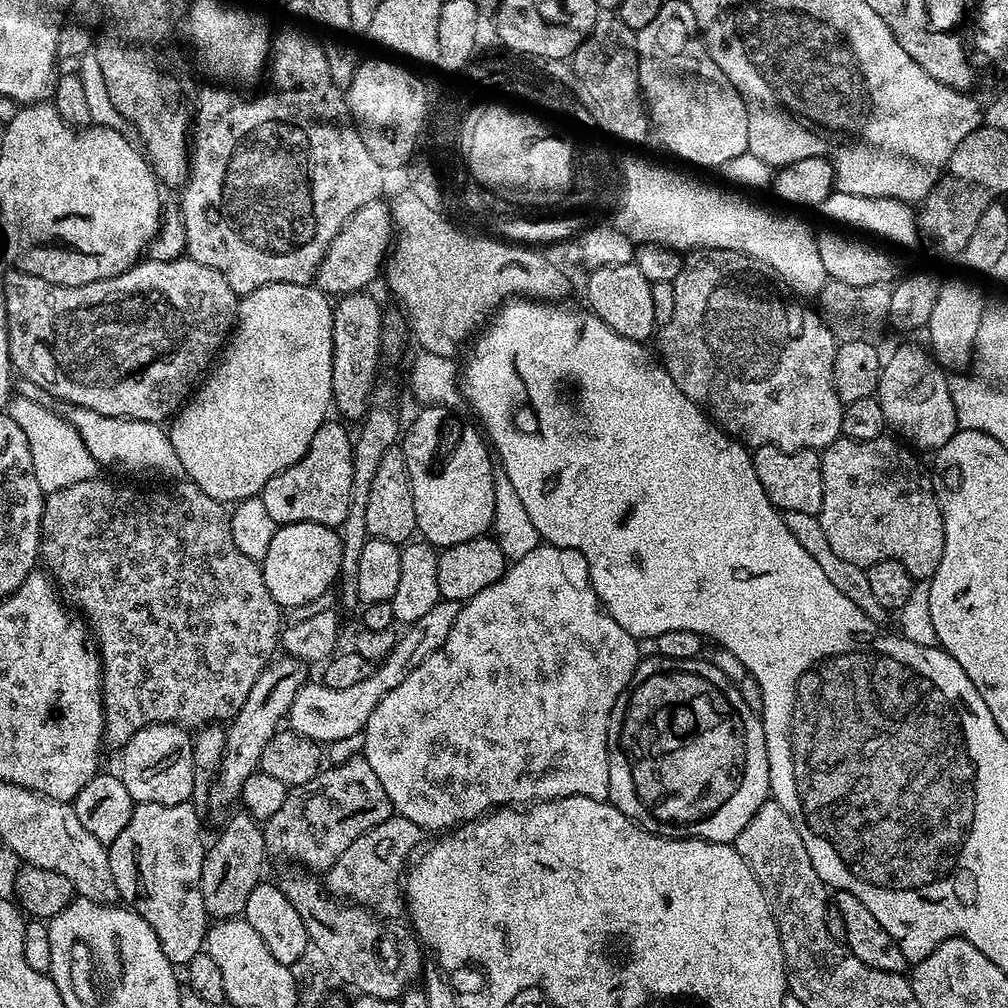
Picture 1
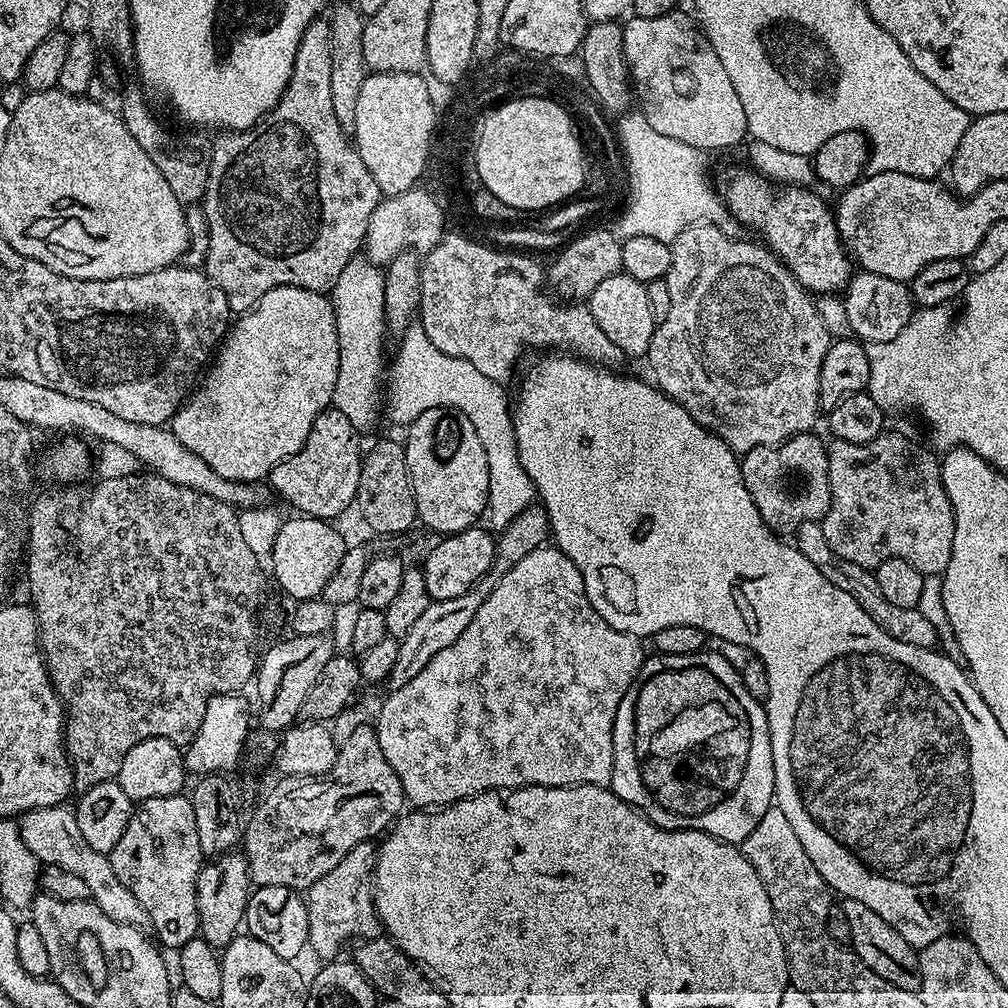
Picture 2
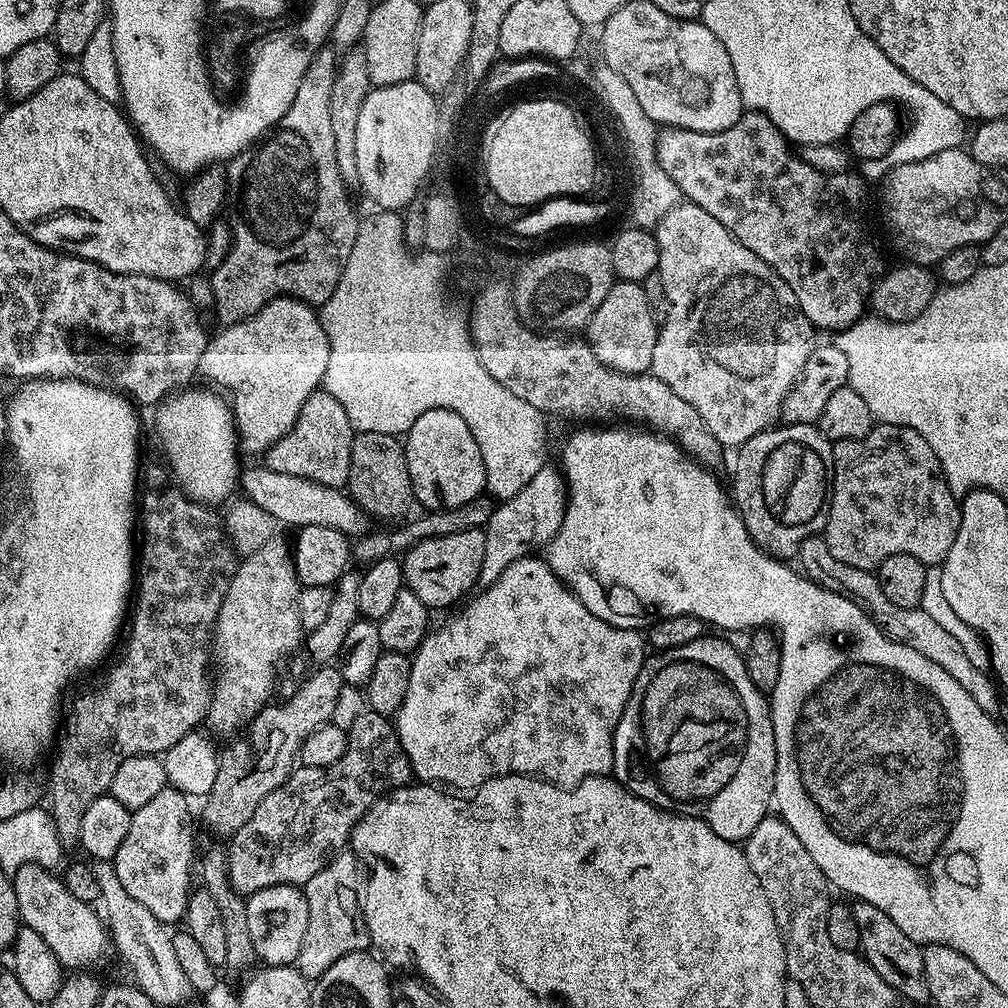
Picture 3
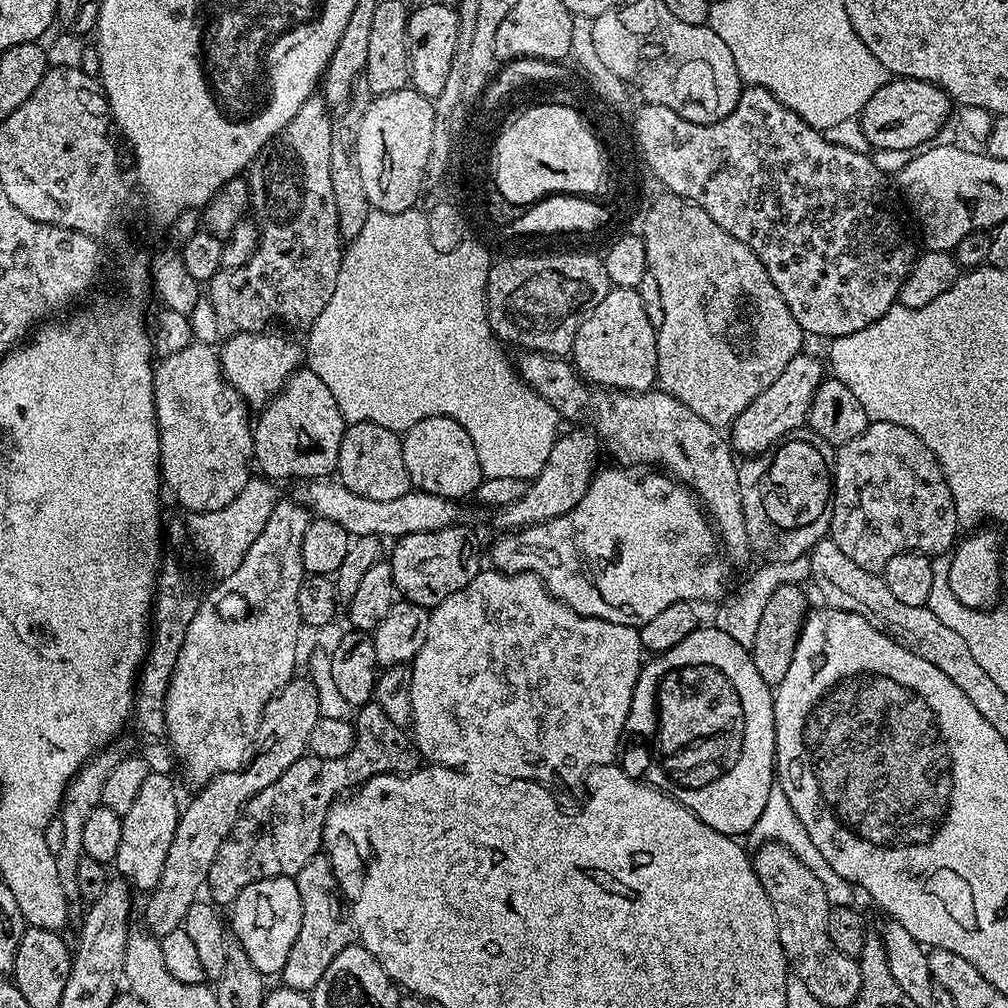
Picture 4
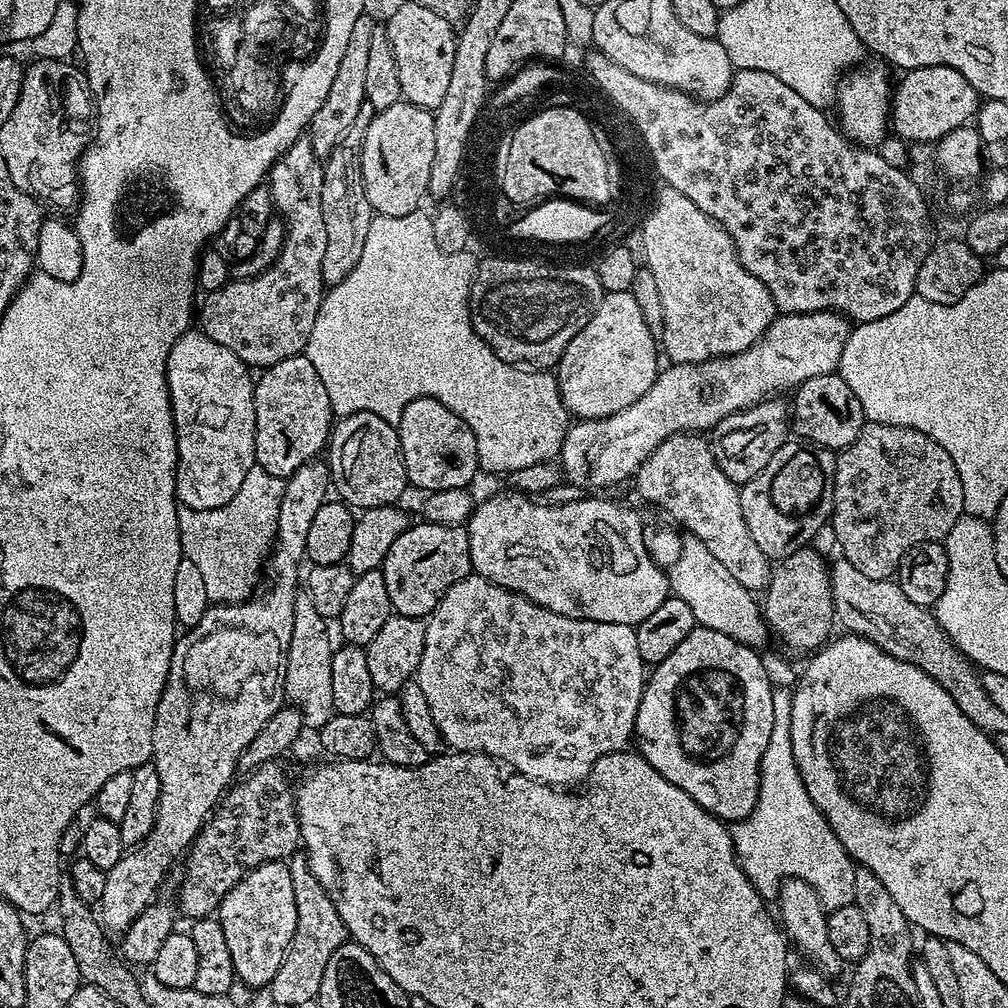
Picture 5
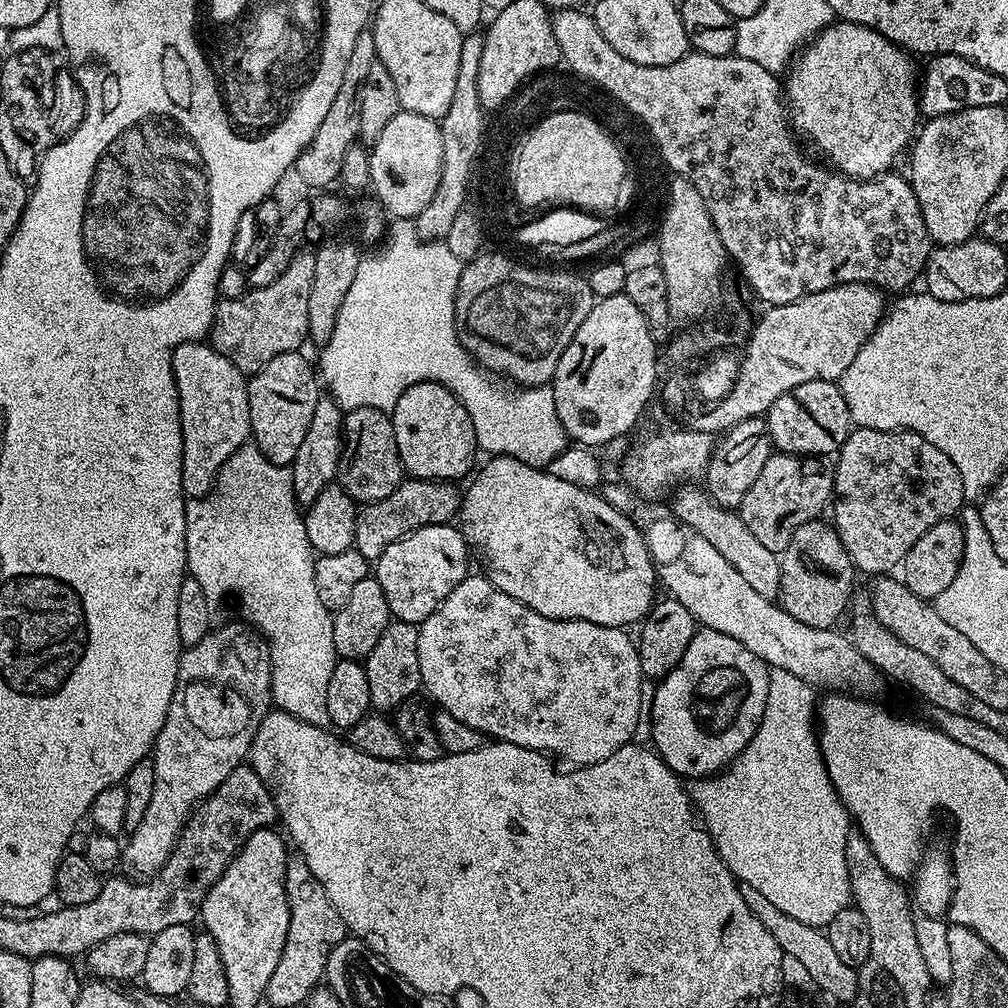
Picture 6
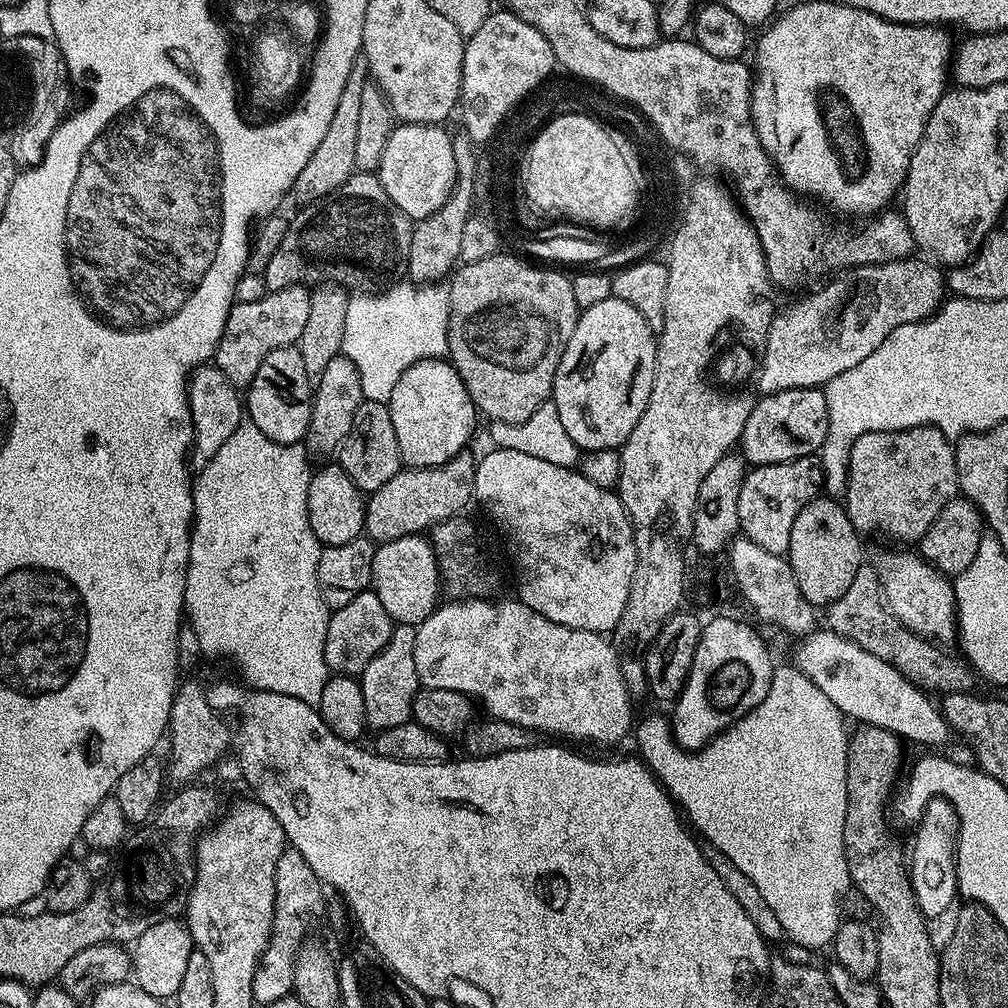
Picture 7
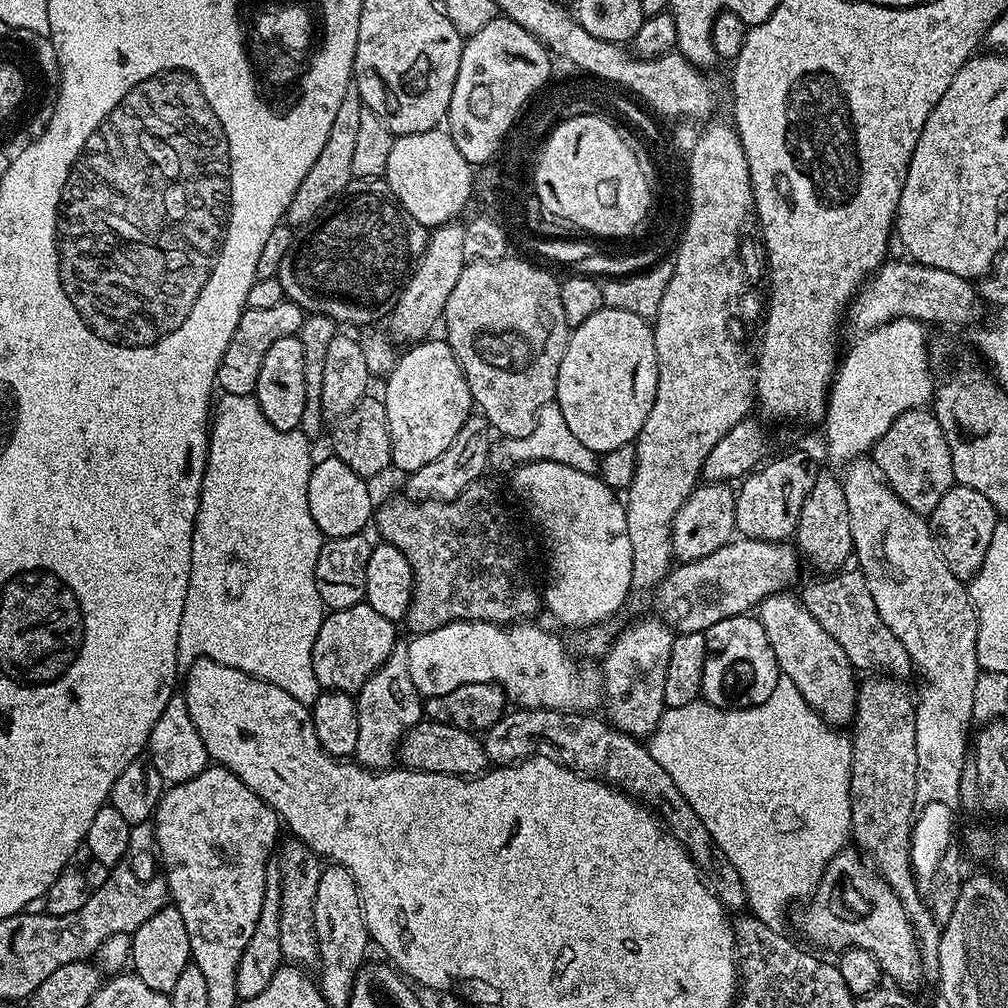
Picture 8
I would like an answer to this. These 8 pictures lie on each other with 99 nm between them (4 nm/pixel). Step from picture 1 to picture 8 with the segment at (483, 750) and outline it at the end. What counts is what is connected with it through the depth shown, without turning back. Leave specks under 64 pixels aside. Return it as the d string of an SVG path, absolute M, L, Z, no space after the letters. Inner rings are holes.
M455 620L411 639L407 641L410 678L421 697L450 694L463 684L486 682L499 684L505 697L520 710L548 708L552 712L592 714L601 707L601 669L590 664L584 668L568 656L554 633L539 628L536 622L501 626L485 620Z

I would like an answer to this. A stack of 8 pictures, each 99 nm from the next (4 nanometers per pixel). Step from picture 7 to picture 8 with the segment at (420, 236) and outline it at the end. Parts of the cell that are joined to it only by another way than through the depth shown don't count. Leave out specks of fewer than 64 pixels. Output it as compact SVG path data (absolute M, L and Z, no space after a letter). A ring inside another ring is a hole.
M453 222L440 224L429 231L424 253L412 269L412 275L404 281L403 288L400 289L390 308L390 321L392 320L390 336L393 341L419 342L431 333L428 331L435 324L437 327L441 323L446 310L446 301L450 299L450 294L454 291L454 286L458 283L466 263L462 250L464 230L463 223Z

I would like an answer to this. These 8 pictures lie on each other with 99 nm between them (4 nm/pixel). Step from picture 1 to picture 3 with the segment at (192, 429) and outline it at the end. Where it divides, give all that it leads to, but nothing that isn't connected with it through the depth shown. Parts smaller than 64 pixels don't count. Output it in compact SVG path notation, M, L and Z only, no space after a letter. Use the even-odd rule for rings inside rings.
M279 296L274 298L266 306L262 306L262 310L258 310L248 320L243 320L237 324L229 324L219 329L221 332L209 339L206 350L200 359L200 372L208 380L213 380L217 384L215 387L230 401L232 416L236 423L236 432L239 436L239 447L246 453L257 452L263 454L271 448L274 442L281 440L287 432L292 431L294 422L298 418L298 414L302 410L302 406L306 402L306 398L310 398L310 394L314 394L323 385L324 371L326 370L326 362L328 361L328 335L324 329L324 324L320 320L320 312L313 305L308 304L305 300L297 300L294 296Z

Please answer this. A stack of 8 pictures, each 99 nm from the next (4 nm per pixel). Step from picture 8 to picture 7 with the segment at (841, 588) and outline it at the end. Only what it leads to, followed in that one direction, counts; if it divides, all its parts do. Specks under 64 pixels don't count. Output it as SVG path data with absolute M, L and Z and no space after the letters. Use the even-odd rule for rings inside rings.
M871 563L860 565L854 582L850 582L850 590L842 594L835 602L827 605L827 627L841 635L850 642L857 643L863 650L868 650L883 662L890 663L917 687L927 690L929 693L949 692L971 693L978 681L977 673L967 660L961 658L955 651L947 652L947 647L939 643L925 640L917 632L910 631L898 618L893 616L885 604L880 591L880 576Z

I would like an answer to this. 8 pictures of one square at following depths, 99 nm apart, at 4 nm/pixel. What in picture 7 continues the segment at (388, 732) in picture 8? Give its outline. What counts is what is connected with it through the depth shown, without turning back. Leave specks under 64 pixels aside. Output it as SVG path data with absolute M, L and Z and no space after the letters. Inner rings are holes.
M396 624L390 634L390 642L386 642L379 654L370 658L370 666L360 673L358 679L362 686L362 699L366 702L369 729L381 730L412 720L412 703L422 687L414 666L415 637L415 624Z

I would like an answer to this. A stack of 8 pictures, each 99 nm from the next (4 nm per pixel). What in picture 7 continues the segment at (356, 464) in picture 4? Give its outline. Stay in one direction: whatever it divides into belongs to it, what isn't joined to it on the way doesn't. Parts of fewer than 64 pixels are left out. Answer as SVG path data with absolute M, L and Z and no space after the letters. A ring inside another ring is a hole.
M364 400L354 412L354 423L350 426L350 434L346 434L338 449L338 463L346 474L350 474L350 482L358 486L361 492L371 494L377 492L402 467L398 450L398 434L394 434L394 422L383 400Z

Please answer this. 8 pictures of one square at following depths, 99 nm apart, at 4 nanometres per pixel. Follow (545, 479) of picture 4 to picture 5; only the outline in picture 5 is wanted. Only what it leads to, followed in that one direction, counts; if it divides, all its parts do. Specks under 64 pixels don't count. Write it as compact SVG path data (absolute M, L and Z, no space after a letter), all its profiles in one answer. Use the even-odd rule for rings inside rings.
M807 312L806 314L777 315L772 324L762 334L762 338L754 346L733 356L714 356L701 364L672 364L657 375L654 386L638 398L638 402L630 402L626 410L618 410L618 414L610 414L597 420L577 419L569 427L560 447L558 463L563 479L568 480L576 488L612 488L623 480L631 481L636 471L654 452L654 450L671 436L679 432L704 434L715 428L722 418L730 418L730 414L741 412L744 408L754 406L758 402L775 397L783 388L795 389L810 378L818 378L822 374L833 374L839 369L842 350L846 346L846 338L850 331L848 317L839 312Z

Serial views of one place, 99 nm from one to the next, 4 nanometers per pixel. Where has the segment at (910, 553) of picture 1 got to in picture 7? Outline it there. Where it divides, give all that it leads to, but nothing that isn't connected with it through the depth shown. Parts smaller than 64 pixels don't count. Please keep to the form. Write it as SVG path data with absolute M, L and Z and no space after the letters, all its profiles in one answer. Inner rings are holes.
M907 428L897 432L862 434L852 444L848 459L848 495L842 503L857 532L881 532L892 540L919 541L930 530L934 518L942 514L942 506L957 499L960 492L958 466L953 441L936 428Z

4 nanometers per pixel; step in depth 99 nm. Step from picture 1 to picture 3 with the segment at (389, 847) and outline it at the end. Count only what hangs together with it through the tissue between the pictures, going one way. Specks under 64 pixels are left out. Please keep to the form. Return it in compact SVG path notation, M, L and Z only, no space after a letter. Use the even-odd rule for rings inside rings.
M333 855L325 868L318 870L314 878L310 878L302 885L308 921L306 935L302 937L302 948L298 950L295 967L300 969L304 979L309 982L314 982L322 974L326 974L326 970L330 970L330 966L334 966L338 958L346 954L363 952L372 943L364 925L364 914L357 889L355 892L351 888L351 884L356 880L357 857L344 855Z

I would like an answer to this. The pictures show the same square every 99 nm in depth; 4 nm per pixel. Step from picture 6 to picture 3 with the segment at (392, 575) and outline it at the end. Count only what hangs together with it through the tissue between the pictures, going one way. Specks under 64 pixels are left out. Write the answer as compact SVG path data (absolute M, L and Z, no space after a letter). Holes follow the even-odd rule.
M483 528L419 540L403 553L404 583L411 592L418 594L418 598L422 598L429 610L448 608L455 600L463 601L477 587L485 554L486 538Z

